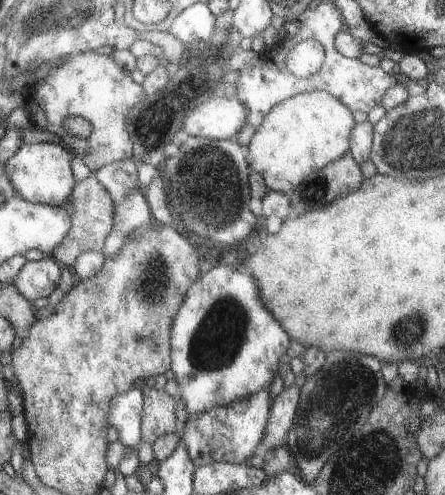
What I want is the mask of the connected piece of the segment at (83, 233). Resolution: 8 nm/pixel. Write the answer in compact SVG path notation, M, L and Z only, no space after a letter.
M90 173L86 178L76 181L67 201L71 206L69 212L70 226L64 238L49 255L58 265L73 268L74 260L85 250L101 252L104 240L113 226L113 202L105 187Z

